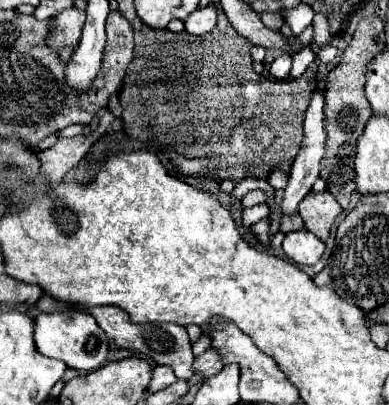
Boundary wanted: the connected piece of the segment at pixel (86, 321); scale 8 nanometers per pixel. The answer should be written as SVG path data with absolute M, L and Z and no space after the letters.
M66 309L54 313L40 313L34 321L36 321L34 341L36 349L42 355L66 361L68 367L78 371L94 371L104 365L108 355L108 339L90 313L78 309Z

